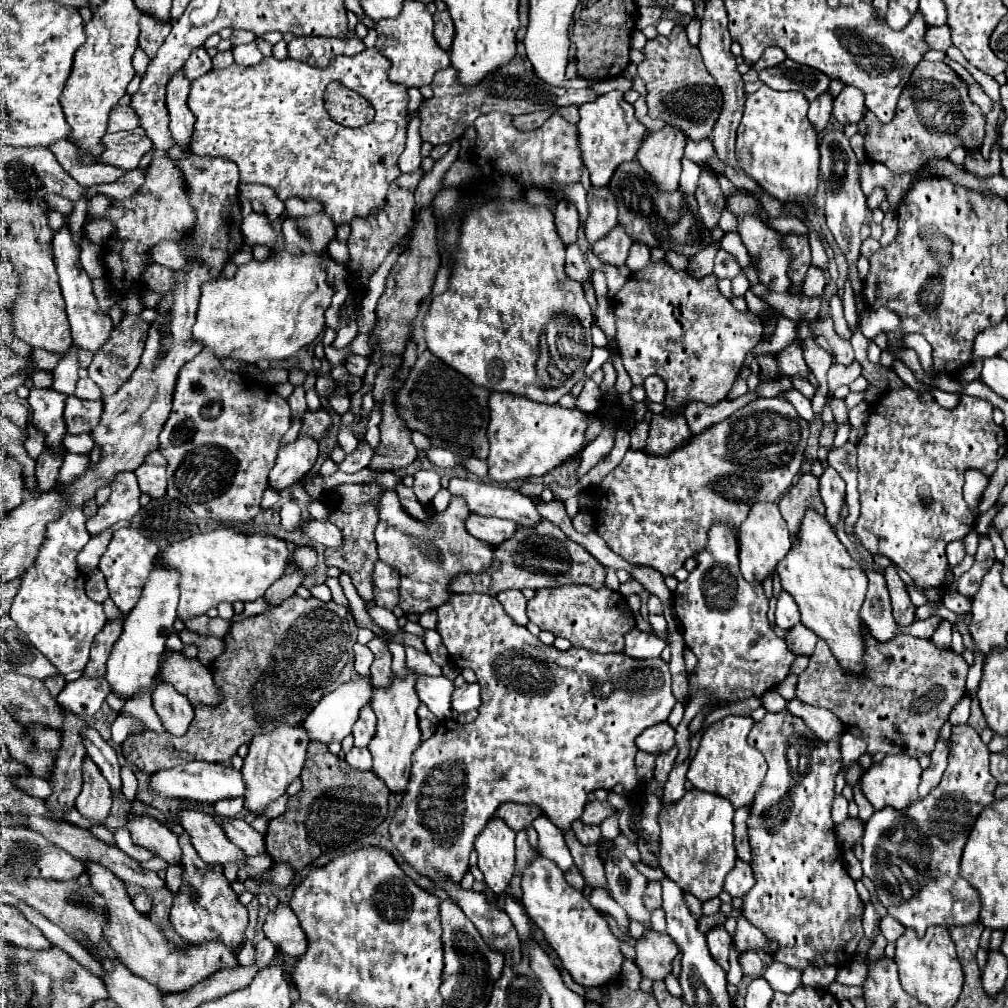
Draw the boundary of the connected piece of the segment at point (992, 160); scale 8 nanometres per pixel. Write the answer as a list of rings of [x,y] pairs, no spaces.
[[[995,143],[991,149],[991,157],[985,159],[979,149],[969,151],[969,155],[965,157],[965,167],[969,173],[977,175],[977,177],[985,177],[985,175],[995,175],[1001,171],[1001,159],[999,159],[999,146]]]

